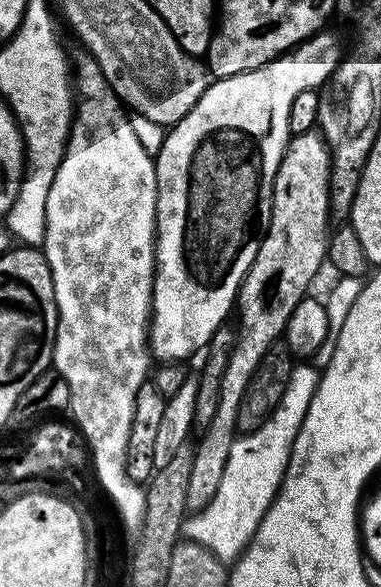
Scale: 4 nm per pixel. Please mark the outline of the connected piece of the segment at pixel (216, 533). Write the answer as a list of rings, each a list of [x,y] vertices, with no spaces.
[[[299,363],[292,368],[291,378],[285,387],[285,395],[281,395],[279,406],[264,425],[257,427],[257,431],[236,436],[229,447],[229,459],[225,463],[221,483],[217,491],[210,494],[208,501],[211,502],[195,518],[192,516],[186,522],[186,536],[216,553],[220,561],[231,563],[238,558],[251,542],[265,511],[271,506],[279,484],[283,482],[291,448],[301,431],[301,423],[317,391],[320,376],[320,370],[311,363]]]

